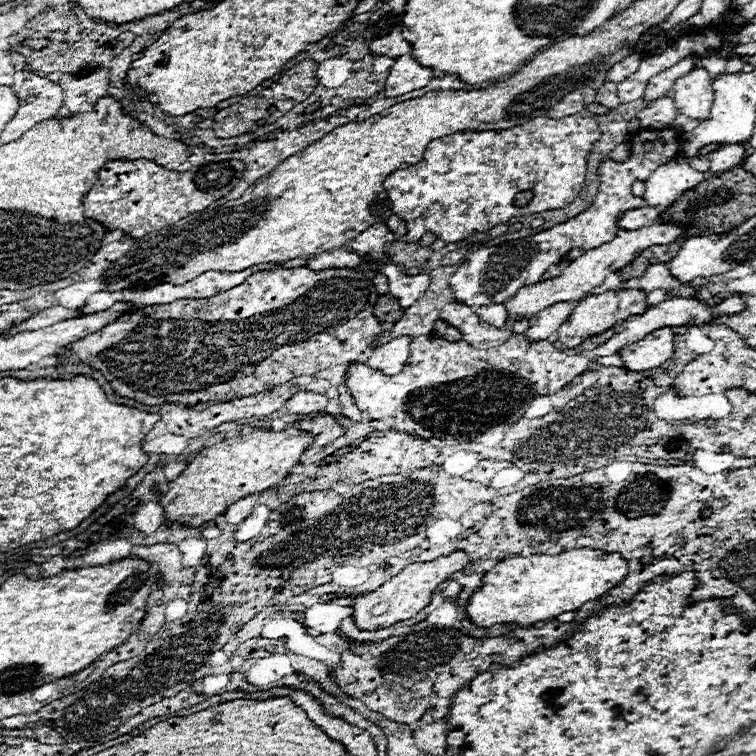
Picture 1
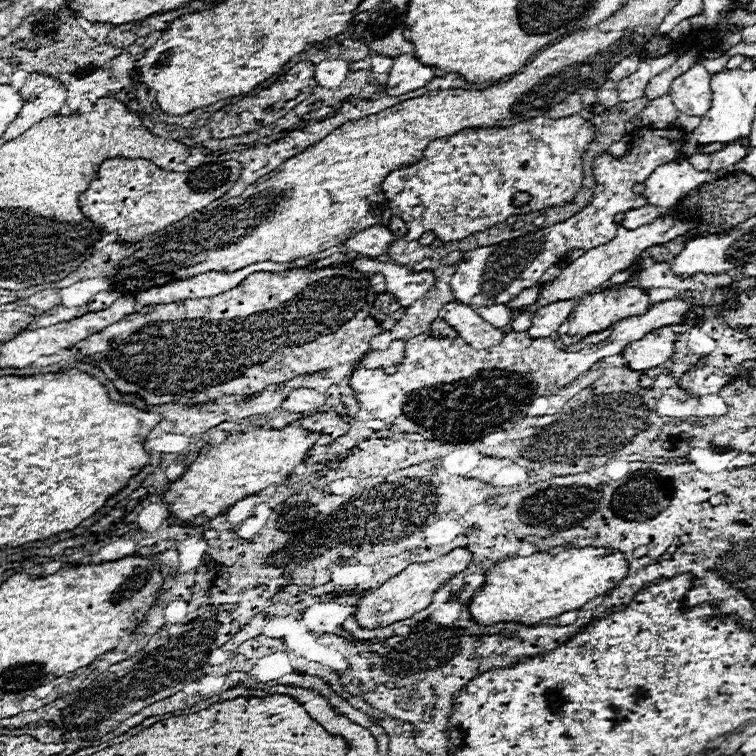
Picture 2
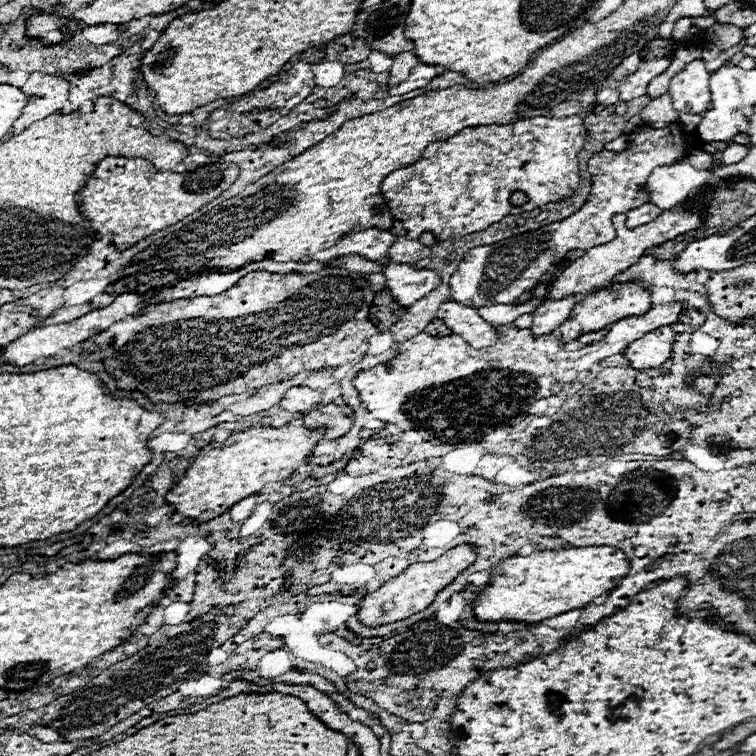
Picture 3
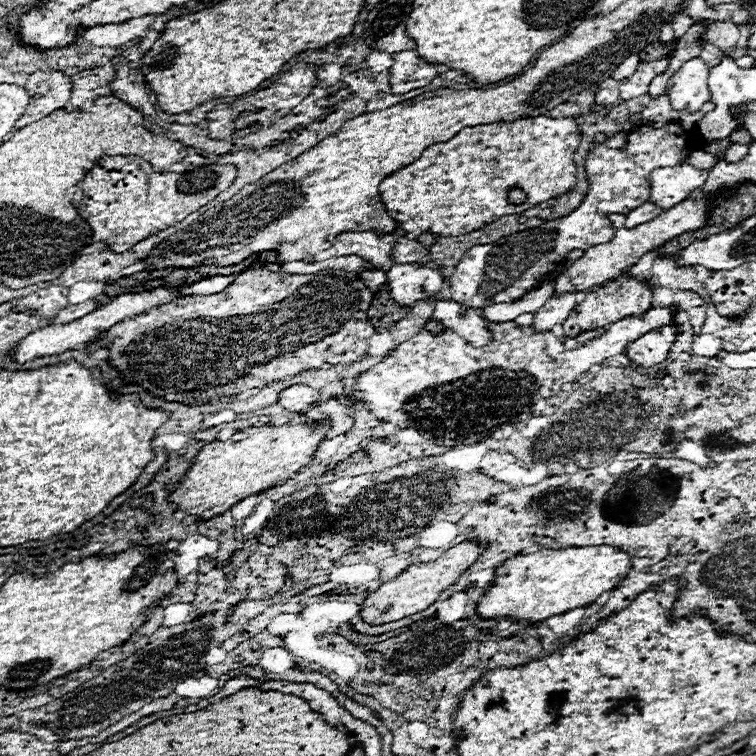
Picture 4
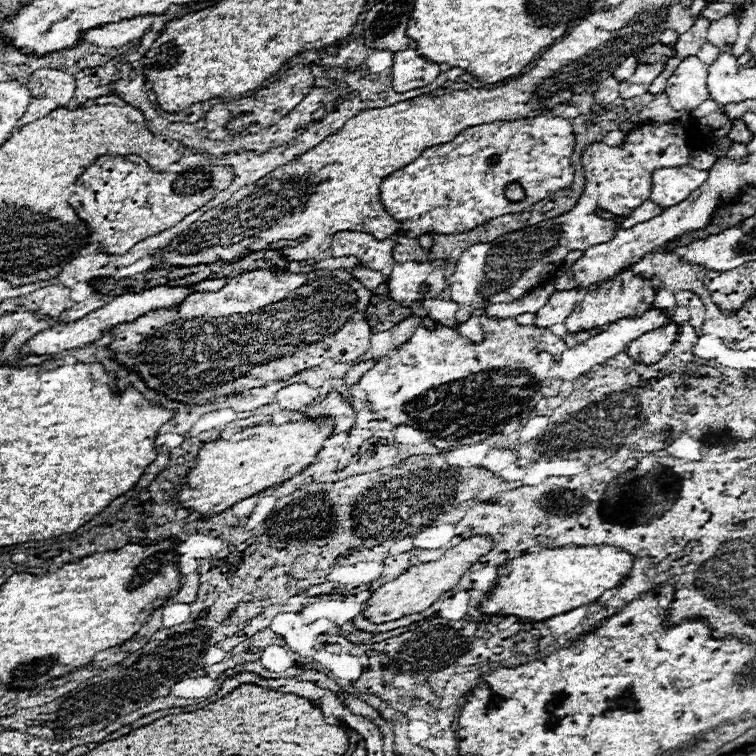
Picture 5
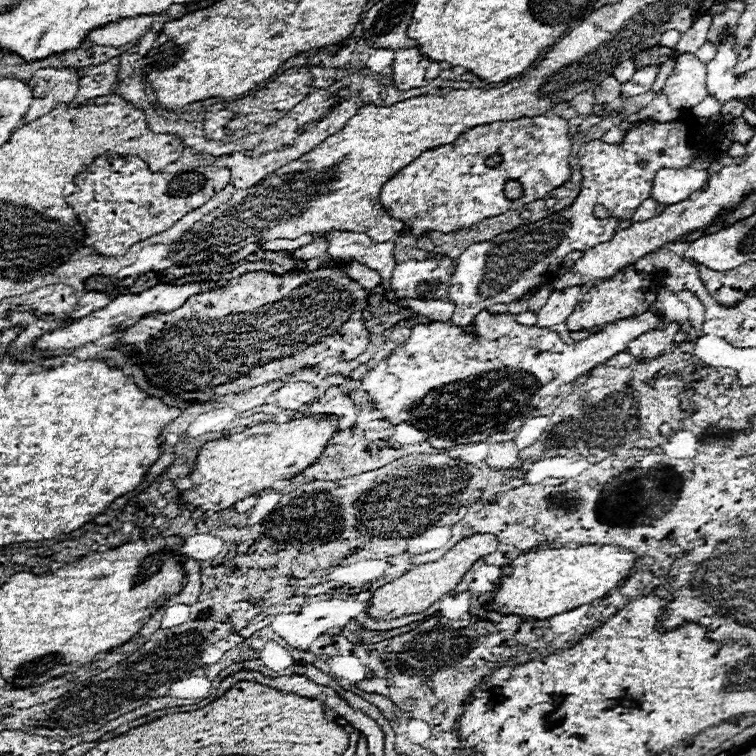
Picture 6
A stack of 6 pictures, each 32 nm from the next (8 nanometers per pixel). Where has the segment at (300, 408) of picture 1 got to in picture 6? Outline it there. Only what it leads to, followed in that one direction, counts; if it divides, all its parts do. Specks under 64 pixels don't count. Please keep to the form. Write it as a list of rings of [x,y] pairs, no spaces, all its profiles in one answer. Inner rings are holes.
[[[288,382],[274,392],[272,400],[284,410],[300,410],[302,404],[312,404],[318,398],[318,390],[306,382]]]

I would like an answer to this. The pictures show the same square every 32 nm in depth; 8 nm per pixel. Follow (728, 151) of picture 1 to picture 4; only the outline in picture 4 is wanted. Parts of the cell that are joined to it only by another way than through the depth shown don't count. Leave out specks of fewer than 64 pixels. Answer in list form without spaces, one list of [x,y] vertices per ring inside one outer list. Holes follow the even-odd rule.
[[[732,143],[726,150],[726,154],[724,154],[724,160],[728,160],[728,162],[736,162],[736,160],[742,160],[746,154],[748,154],[748,146]]]

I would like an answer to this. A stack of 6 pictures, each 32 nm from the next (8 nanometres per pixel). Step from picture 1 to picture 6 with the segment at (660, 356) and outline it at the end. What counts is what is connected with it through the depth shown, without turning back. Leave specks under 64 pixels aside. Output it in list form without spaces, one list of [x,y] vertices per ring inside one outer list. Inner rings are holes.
[[[670,322],[666,328],[656,328],[646,332],[644,336],[638,336],[636,340],[632,340],[628,344],[628,352],[640,360],[640,362],[650,362],[656,360],[658,356],[662,356],[668,346],[674,342],[674,336],[678,334],[680,324],[678,322]]]

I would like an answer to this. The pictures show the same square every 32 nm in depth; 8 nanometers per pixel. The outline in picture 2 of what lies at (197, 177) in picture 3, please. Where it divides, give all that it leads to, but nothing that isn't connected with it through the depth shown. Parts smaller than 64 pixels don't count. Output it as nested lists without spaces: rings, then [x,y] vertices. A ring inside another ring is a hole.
[[[110,158],[100,166],[96,180],[80,196],[80,208],[104,234],[118,232],[120,242],[138,242],[222,198],[236,184],[240,172],[242,164],[236,160],[204,164],[190,172],[168,172],[144,158]]]

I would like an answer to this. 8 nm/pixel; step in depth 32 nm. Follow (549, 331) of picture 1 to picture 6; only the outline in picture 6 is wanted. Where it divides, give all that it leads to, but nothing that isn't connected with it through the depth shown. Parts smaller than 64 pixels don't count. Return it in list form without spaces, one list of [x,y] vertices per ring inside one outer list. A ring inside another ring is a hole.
[[[582,286],[566,288],[566,290],[554,290],[552,296],[546,300],[546,304],[536,312],[538,320],[536,326],[540,328],[550,328],[554,324],[566,322],[566,318],[572,314],[576,304],[582,300]]]

